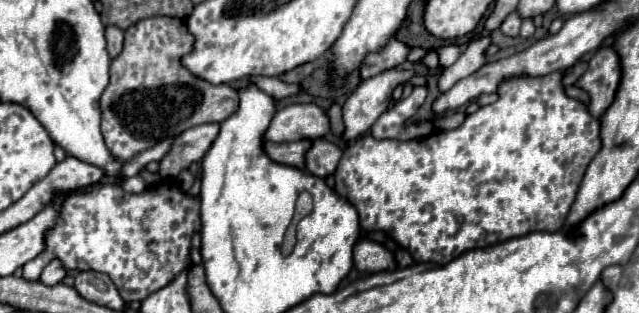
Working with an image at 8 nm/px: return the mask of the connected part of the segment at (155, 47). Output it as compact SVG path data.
M147 17L137 21L125 31L125 43L123 51L117 55L117 59L111 61L111 83L101 95L101 131L105 137L105 143L109 145L109 151L119 161L129 161L137 153L161 143L163 139L175 137L195 125L201 123L221 123L229 115L237 111L237 91L229 83L211 85L205 79L195 77L189 69L181 65L181 57L193 51L193 35L187 29L185 19L179 17Z

